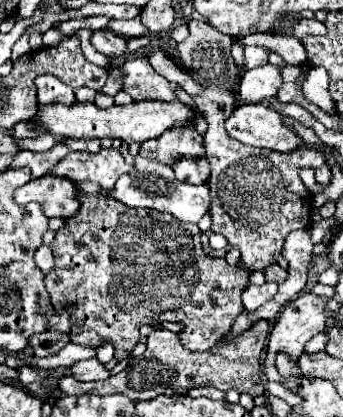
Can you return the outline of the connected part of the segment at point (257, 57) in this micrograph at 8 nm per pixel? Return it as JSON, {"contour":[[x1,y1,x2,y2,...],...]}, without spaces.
{"contour":[[246,46,246,50,244,50,244,72,252,70,252,68,258,68,258,66,266,66,270,52,272,52,270,48]]}

